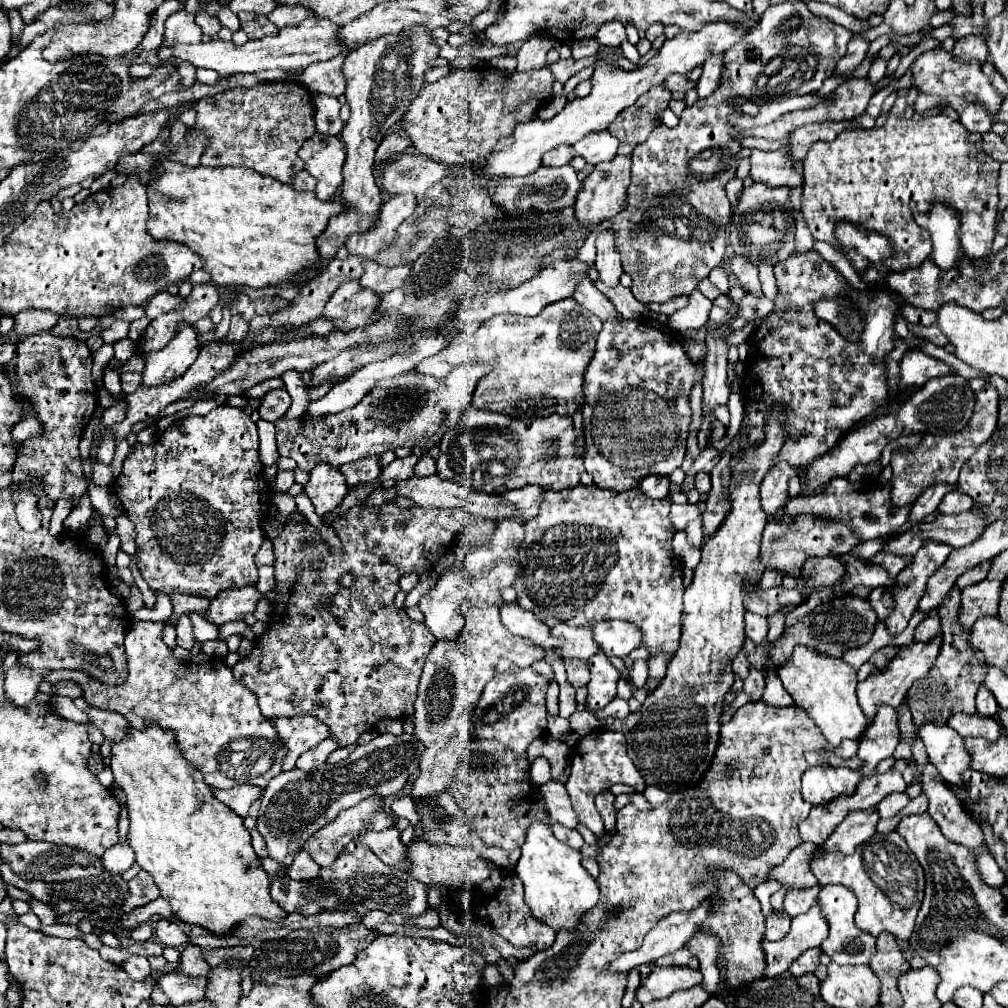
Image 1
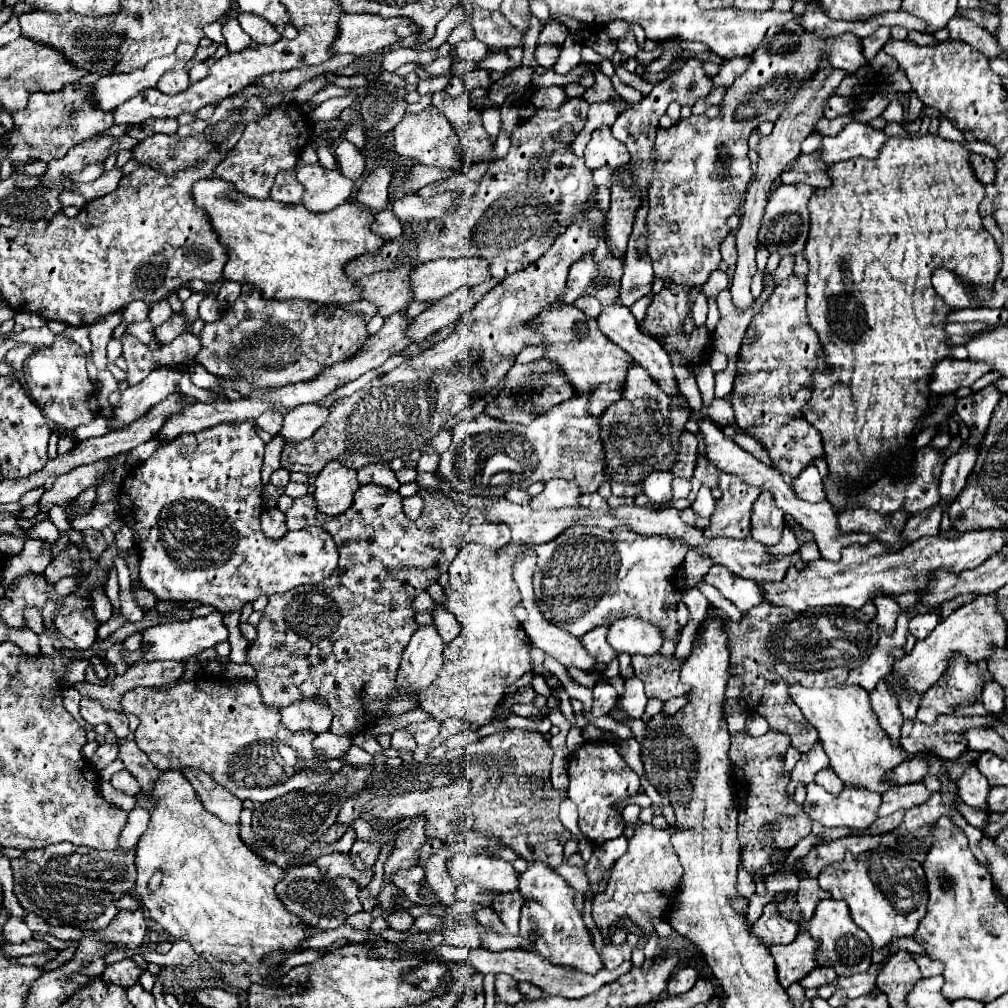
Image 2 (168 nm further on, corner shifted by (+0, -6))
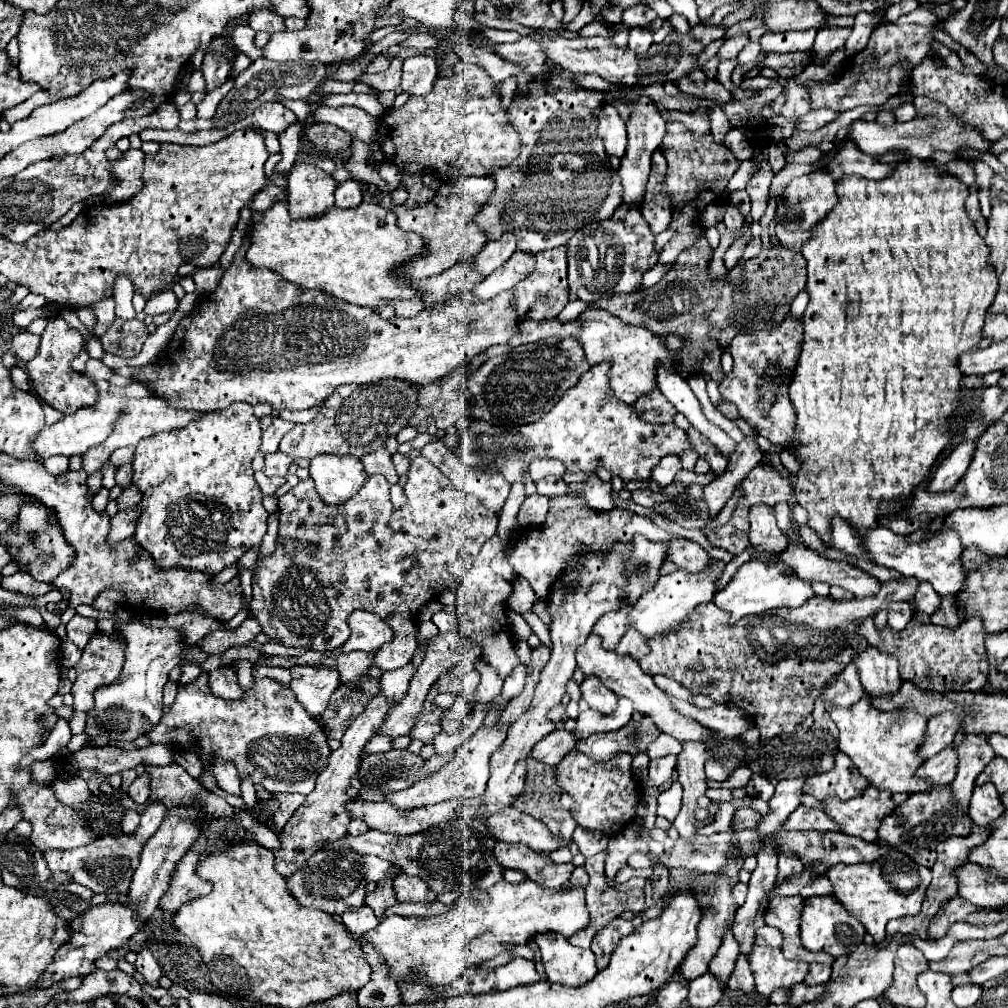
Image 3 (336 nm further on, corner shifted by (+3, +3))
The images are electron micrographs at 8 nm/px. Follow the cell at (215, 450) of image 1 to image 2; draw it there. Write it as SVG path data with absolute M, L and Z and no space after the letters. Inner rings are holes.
M245 420L245 422L221 422L213 428L207 428L205 432L197 432L197 434L181 434L177 438L173 438L169 444L161 446L151 458L147 458L145 462L141 462L121 484L121 492L119 492L119 518L125 522L125 526L131 528L133 536L137 534L137 546L141 548L141 582L143 586L153 592L153 596L157 600L197 600L199 604L207 604L213 606L215 610L223 610L223 612L235 612L241 610L247 602L255 602L257 596L261 594L275 594L275 592L286 592L303 584L319 584L323 582L333 568L337 566L337 546L333 542L333 538L329 536L329 532L321 530L321 528L305 528L305 530L288 531L281 540L271 540L265 538L265 534L261 532L261 512L263 512L263 484L261 484L261 468L263 468L263 452L265 452L265 444L263 440L255 434L253 422Z

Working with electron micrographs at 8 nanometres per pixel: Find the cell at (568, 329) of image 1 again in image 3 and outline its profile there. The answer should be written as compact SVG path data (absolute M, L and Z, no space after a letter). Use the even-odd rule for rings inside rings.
M588 309L580 315L582 321L582 333L578 335L578 341L582 343L586 357L590 359L590 365L602 363L606 359L612 361L610 369L610 385L614 395L622 399L624 403L636 403L640 397L646 397L654 389L658 389L658 369L668 367L670 371L678 371L678 365L682 361L680 351L684 349L684 341L678 335L656 335L648 331L646 327L632 327L610 315L602 309Z

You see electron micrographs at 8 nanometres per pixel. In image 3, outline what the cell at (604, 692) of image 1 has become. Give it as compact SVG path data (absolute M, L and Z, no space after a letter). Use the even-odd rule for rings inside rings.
M586 675L586 679L580 683L580 693L590 709L596 709L604 715L614 713L618 697L596 675Z

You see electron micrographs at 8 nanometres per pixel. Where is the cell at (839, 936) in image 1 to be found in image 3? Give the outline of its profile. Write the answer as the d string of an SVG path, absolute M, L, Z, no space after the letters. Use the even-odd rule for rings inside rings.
M830 895L804 899L804 909L800 917L800 939L808 951L826 951L832 957L846 957L850 955L850 951L854 951L854 947L858 947L858 943L862 943L864 933L866 929L862 927L862 923L848 915L838 899Z

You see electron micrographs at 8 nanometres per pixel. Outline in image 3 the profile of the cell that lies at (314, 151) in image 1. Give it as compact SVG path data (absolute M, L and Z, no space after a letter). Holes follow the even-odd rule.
M296 163L288 175L288 209L292 219L314 219L334 205L336 181L322 169Z

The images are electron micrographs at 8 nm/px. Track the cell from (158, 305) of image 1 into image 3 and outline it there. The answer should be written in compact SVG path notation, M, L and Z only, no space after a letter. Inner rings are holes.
M166 289L166 291L158 291L158 293L154 293L154 295L148 297L144 313L146 315L160 315L160 313L174 311L176 305L178 305L176 295L170 289Z

